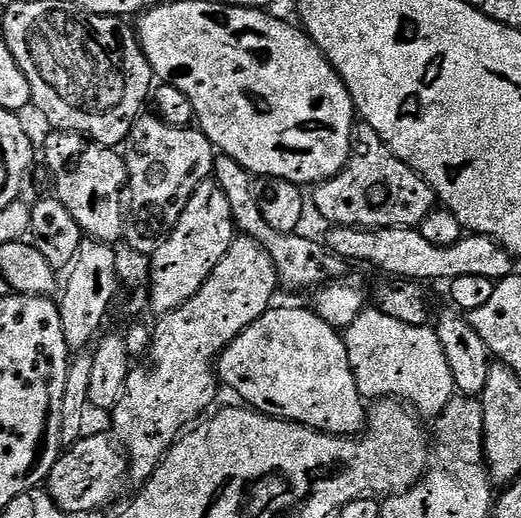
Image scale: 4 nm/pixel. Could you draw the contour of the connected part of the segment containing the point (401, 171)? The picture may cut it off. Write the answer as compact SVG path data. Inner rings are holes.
M364 122L359 123L354 130L354 139L350 150L350 160L346 165L339 170L339 172L332 178L323 180L321 184L313 189L314 200L312 196L312 208L319 212L324 219L327 220L327 225L337 226L339 228L418 228L423 222L424 218L428 218L428 214L434 211L436 207L436 197L430 184L418 173L415 168L410 168L397 154L388 147L387 144L380 138L380 134L376 134L376 130L372 130L372 126L368 126Z

